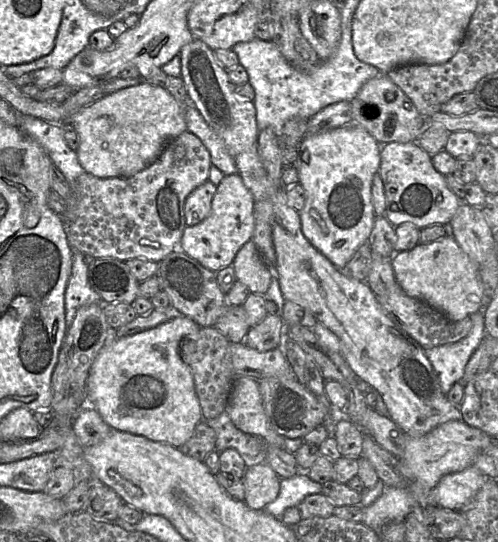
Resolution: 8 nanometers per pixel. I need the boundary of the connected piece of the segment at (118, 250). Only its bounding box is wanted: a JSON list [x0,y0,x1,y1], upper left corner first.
[65,131,210,263]

